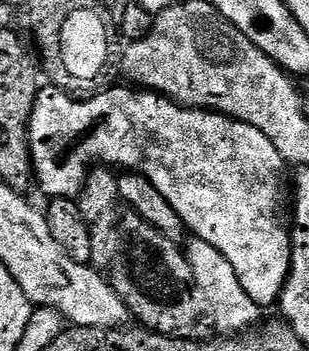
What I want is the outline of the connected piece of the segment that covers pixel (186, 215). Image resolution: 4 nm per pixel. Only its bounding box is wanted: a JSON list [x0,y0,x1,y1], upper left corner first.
[29,85,293,308]

